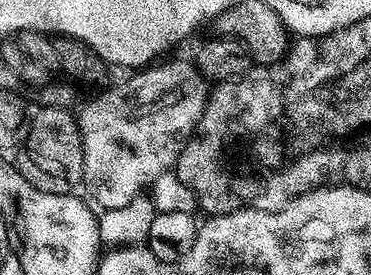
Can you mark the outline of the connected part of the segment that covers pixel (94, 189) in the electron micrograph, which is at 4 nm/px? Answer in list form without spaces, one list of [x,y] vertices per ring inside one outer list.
[[[189,60],[165,61],[104,90],[77,114],[84,147],[82,179],[99,210],[125,207],[157,177],[171,172],[198,126],[206,106],[207,82]]]

